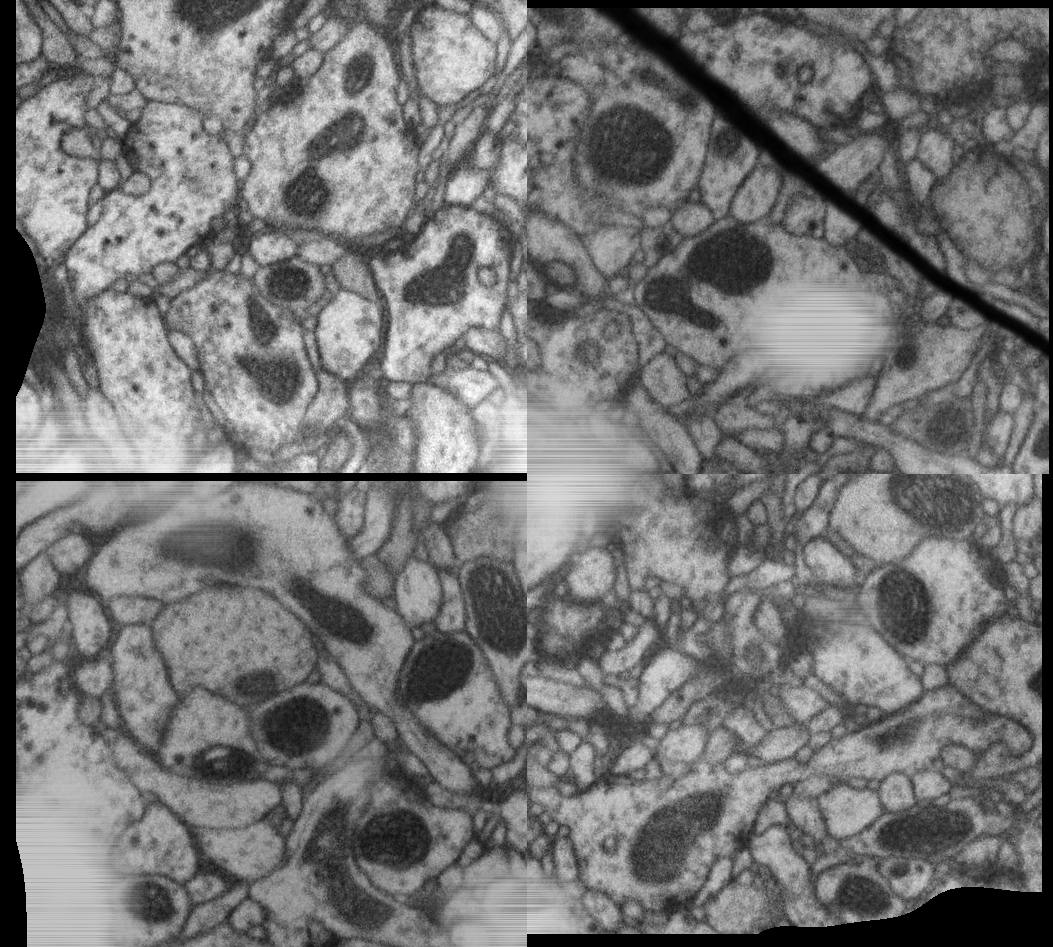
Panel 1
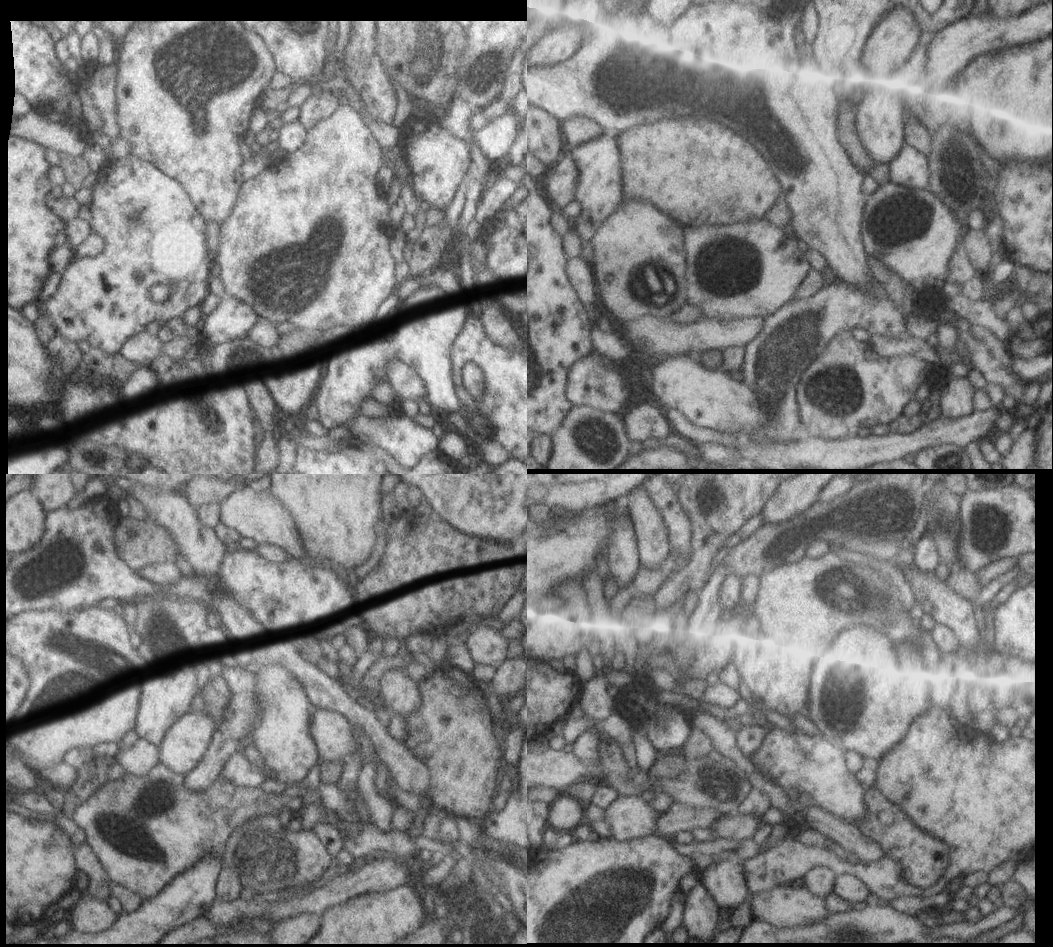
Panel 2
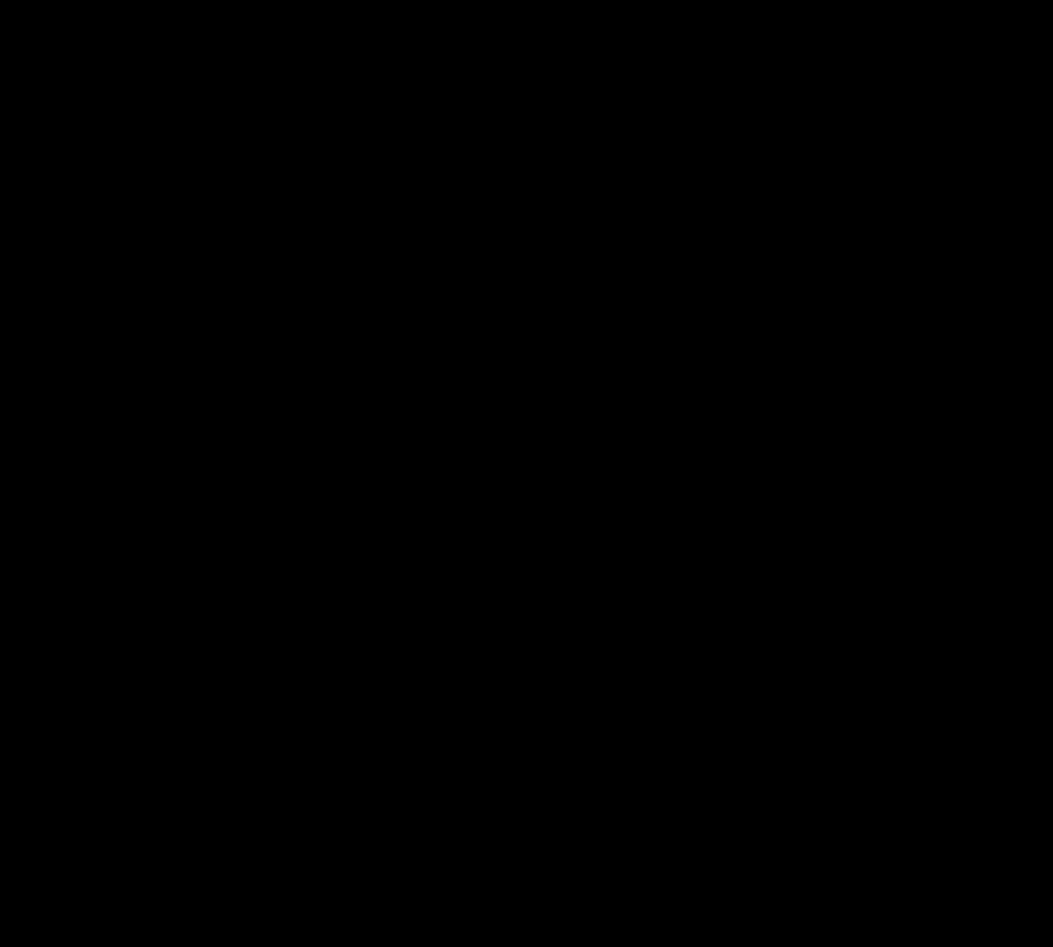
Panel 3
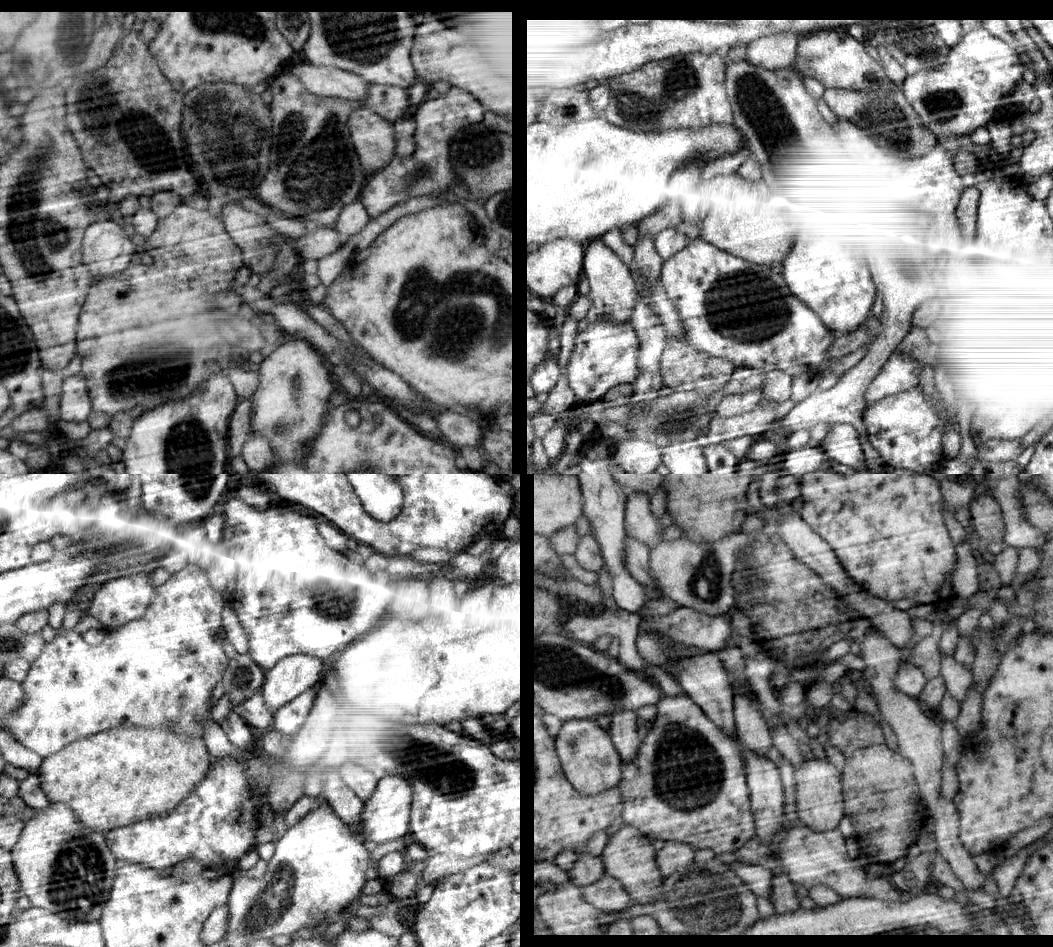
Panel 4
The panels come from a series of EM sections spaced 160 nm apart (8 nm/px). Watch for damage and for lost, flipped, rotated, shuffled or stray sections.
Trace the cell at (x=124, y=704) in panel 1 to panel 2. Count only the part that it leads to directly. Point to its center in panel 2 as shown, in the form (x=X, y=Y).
(x=599, y=193)

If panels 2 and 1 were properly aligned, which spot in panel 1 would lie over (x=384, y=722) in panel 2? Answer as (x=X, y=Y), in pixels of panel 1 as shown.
(x=917, y=199)

